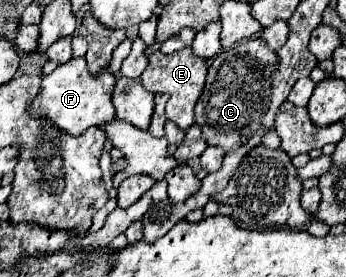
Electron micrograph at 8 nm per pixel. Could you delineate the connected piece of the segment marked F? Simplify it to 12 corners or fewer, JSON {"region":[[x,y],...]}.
{"region":[[83,57],[43,77],[31,113],[81,135],[115,117],[109,67]]}

